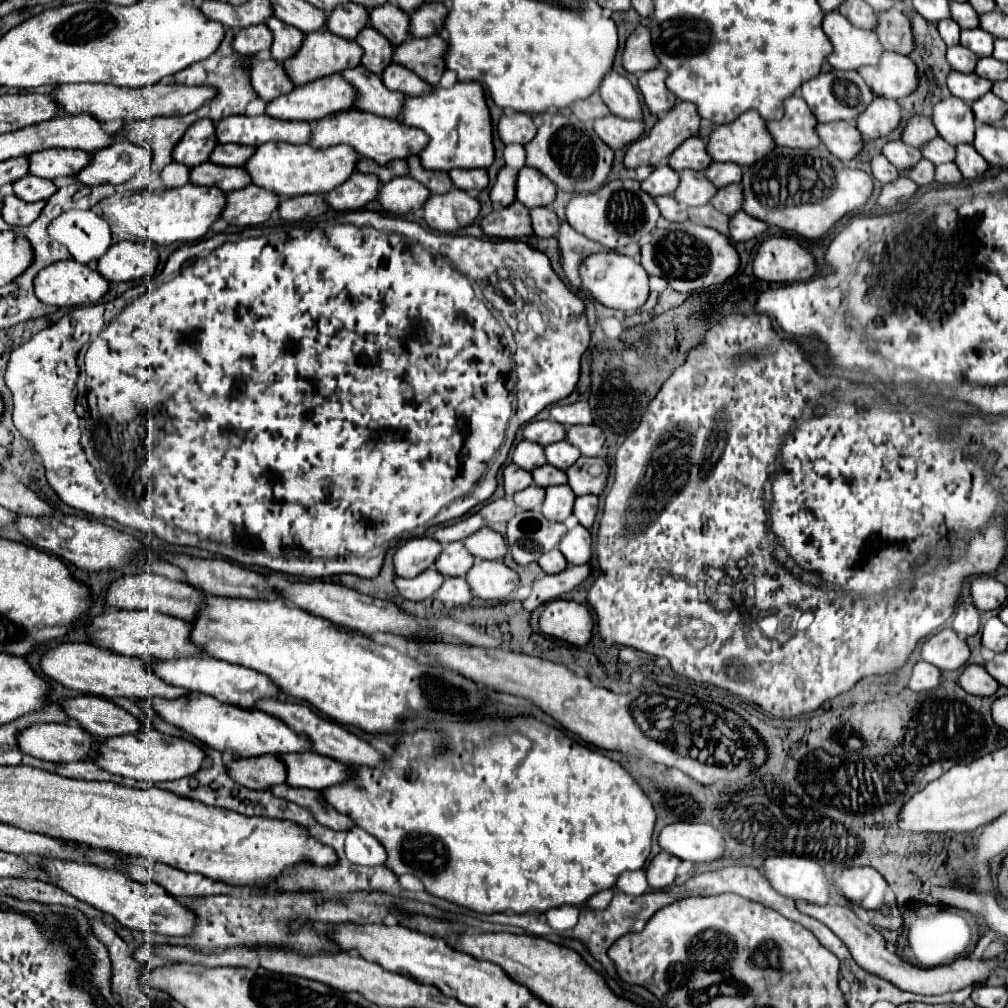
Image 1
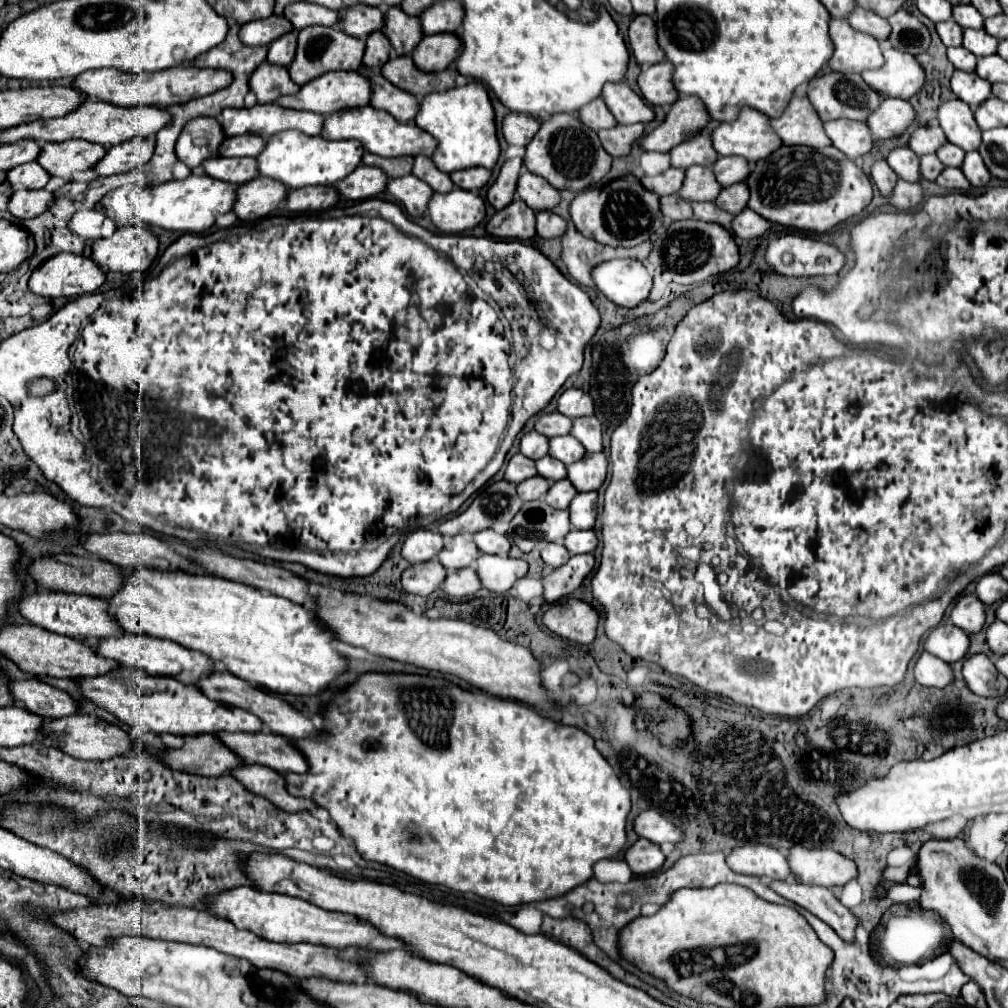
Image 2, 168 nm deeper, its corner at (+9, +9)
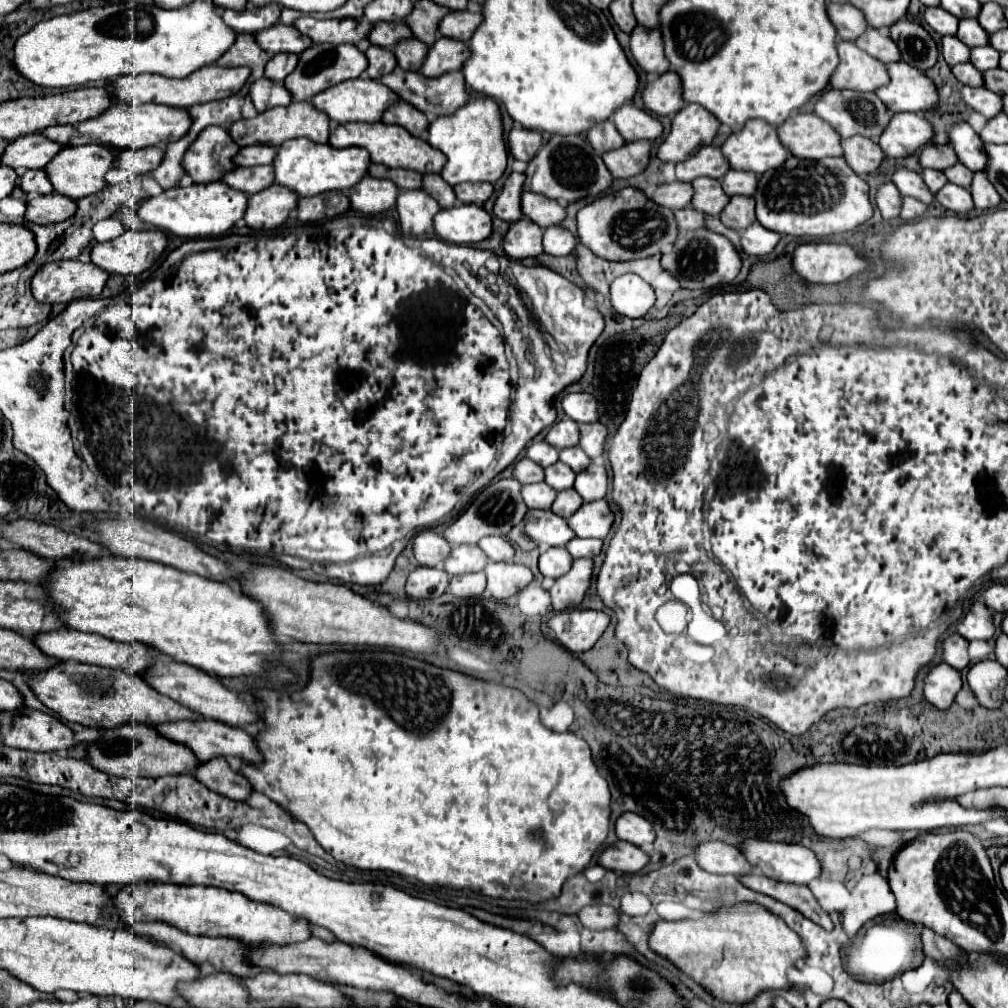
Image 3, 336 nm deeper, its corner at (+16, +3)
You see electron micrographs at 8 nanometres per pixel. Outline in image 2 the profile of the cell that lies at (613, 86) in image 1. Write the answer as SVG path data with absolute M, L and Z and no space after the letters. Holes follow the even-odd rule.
M625 80L607 82L601 96L619 124L645 124L653 120L653 110L649 108L649 104L639 94L635 94Z

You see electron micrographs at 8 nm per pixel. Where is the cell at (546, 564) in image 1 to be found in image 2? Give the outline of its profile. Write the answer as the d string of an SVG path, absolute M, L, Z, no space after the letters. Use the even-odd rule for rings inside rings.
M549 542L549 544L545 544L543 550L541 550L541 558L543 558L543 562L549 564L551 568L559 568L559 566L563 566L563 564L571 558L571 554L567 552L567 548L563 548L563 544Z

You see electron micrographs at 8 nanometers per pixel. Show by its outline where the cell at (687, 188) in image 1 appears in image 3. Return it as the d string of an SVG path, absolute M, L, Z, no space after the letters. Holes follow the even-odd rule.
M696 178L692 186L696 190L692 206L704 214L718 216L724 210L724 206L730 202L730 196L722 190L720 182L714 178Z

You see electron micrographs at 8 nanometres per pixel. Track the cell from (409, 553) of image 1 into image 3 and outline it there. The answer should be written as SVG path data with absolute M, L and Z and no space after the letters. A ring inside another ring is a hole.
M424 530L414 538L414 556L420 562L420 566L440 568L442 562L448 558L450 550L450 542L434 530Z

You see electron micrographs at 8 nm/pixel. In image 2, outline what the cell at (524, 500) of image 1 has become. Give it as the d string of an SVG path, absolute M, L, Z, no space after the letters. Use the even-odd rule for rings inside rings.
M533 476L517 484L517 494L521 500L535 500L535 498L541 498L543 492L547 492L547 488L549 488L549 482L545 478Z

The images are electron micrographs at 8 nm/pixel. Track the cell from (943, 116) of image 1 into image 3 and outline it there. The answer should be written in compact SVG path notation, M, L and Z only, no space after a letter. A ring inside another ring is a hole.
M956 124L950 132L950 144L956 150L960 162L964 162L972 172L984 172L988 166L986 152L982 152L984 142L970 128L970 124Z

